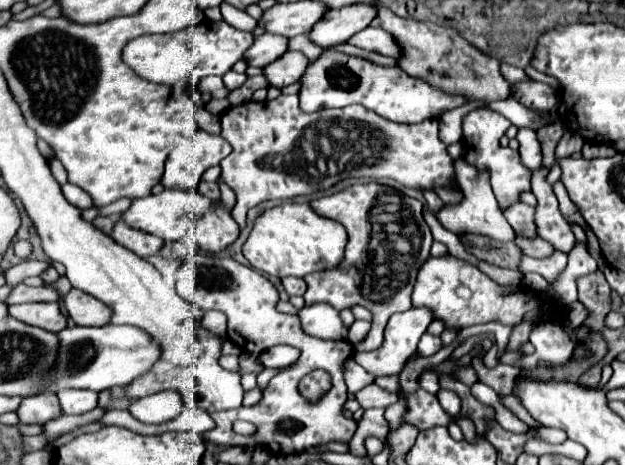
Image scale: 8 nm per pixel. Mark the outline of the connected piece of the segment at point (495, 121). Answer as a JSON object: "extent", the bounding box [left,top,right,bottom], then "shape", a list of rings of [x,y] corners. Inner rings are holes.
{"extent":[463,108,531,212],"shape":[[[491,108],[473,110],[463,118],[463,144],[465,144],[463,158],[467,164],[475,166],[479,172],[485,172],[485,170],[491,172],[491,186],[493,186],[501,212],[505,212],[509,206],[519,202],[521,192],[531,190],[531,184],[529,184],[531,170],[521,164],[519,152],[499,146],[499,138],[507,132],[509,126],[511,126],[511,122],[503,114],[499,114]]]}

